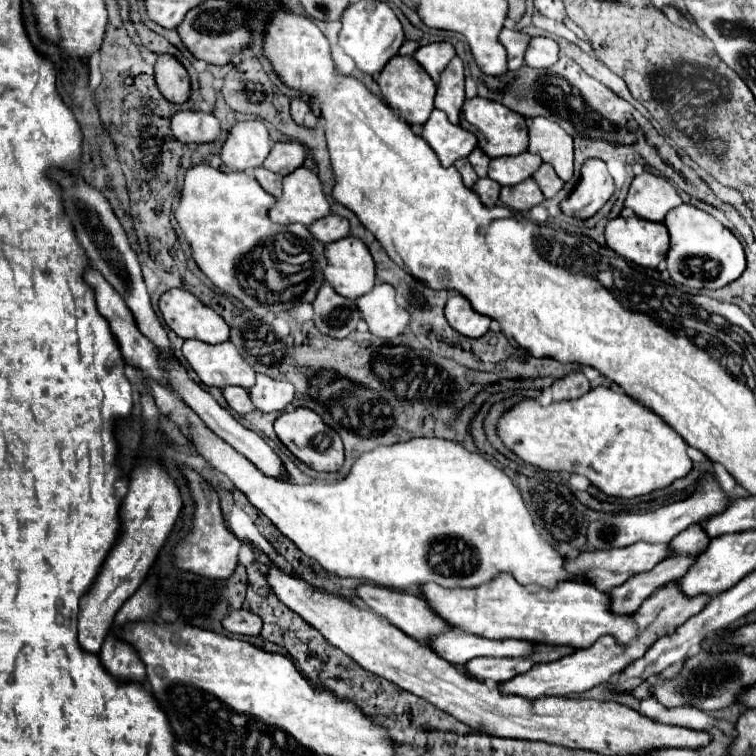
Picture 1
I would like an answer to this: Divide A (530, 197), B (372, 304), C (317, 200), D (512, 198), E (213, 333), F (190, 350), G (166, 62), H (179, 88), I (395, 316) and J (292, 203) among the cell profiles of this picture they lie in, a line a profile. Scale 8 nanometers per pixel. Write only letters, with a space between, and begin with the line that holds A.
A D
B I
C J
E
F
G H

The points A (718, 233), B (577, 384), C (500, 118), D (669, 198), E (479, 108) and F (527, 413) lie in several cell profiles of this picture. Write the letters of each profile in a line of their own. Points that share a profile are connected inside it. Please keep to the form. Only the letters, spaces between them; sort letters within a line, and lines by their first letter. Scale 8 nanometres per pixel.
A
B
C E
D
F

